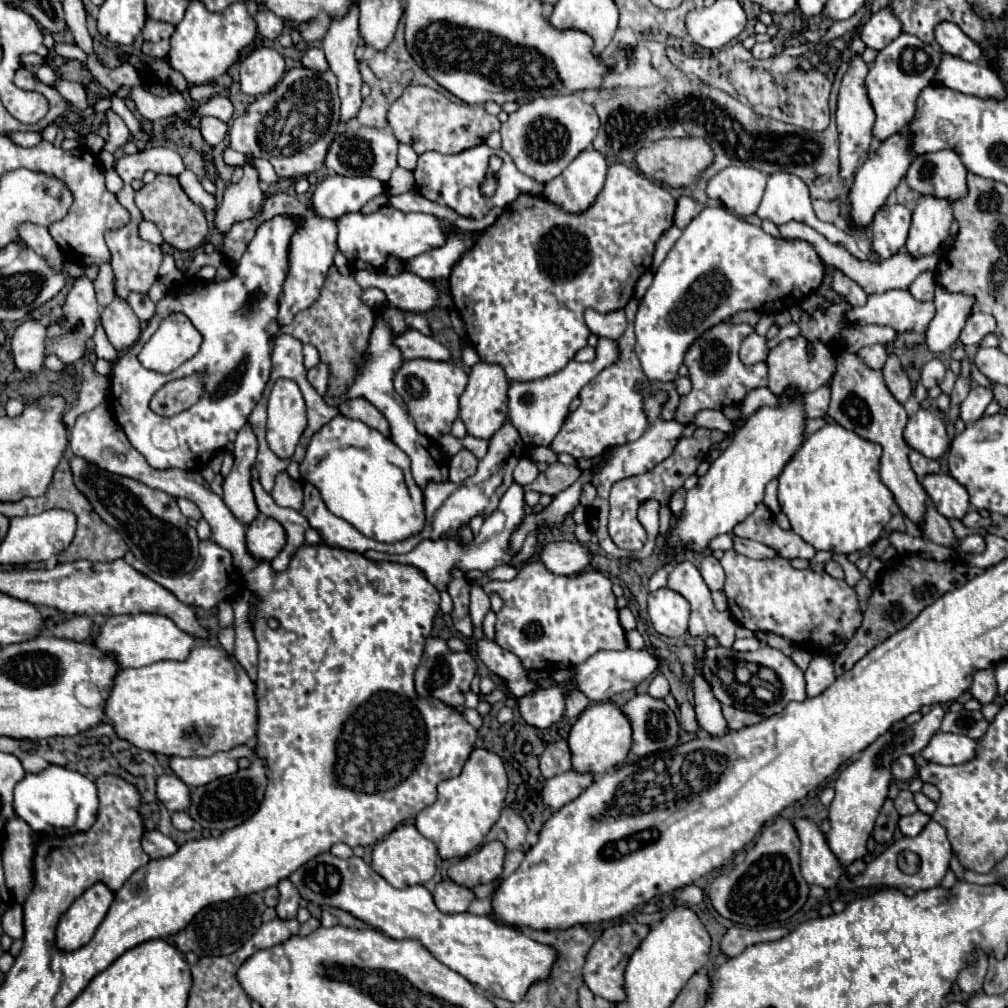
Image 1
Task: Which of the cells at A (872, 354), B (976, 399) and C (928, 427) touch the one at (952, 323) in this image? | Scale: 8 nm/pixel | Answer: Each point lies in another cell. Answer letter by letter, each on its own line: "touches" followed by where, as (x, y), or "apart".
A: apart
B: apart
C: apart

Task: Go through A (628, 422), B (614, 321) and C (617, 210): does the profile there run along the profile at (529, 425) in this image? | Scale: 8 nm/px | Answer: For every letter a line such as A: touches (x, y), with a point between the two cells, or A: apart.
A: touches (603, 369)
B: touches (608, 337)
C: touches (541, 377)

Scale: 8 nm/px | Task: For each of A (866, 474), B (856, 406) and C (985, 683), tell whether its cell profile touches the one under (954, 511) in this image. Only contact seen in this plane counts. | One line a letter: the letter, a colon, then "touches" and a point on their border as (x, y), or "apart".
A: apart
B: touches (924, 489)
C: apart

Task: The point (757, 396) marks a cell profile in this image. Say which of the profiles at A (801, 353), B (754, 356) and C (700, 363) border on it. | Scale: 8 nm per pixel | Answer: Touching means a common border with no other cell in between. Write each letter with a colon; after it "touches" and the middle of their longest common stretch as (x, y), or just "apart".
A: touches (771, 391)
B: apart
C: touches (749, 391)

